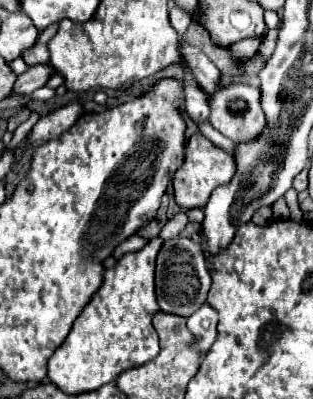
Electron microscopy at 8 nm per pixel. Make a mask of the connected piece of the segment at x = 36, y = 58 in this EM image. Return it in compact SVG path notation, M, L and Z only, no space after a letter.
M49 25L47 29L43 29L35 41L33 47L29 47L27 51L23 51L23 61L27 65L41 65L41 63L49 63L49 51L47 51L47 43L49 39L57 33L57 25Z

